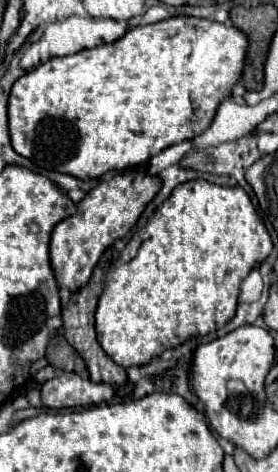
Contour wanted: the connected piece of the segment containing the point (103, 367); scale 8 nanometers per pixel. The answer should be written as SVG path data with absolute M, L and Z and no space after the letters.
M98 264L92 272L92 278L90 282L86 284L86 288L74 292L70 296L70 302L68 302L68 308L62 310L62 322L64 322L64 336L66 340L76 348L76 352L82 356L85 361L90 379L93 382L104 382L104 384L112 384L112 386L122 386L126 384L126 370L118 364L114 364L106 354L104 350L100 348L98 340L96 340L96 330L94 330L94 312L96 312L96 304L98 304L98 296L102 292L102 286L104 286L104 276L106 276L106 270Z

